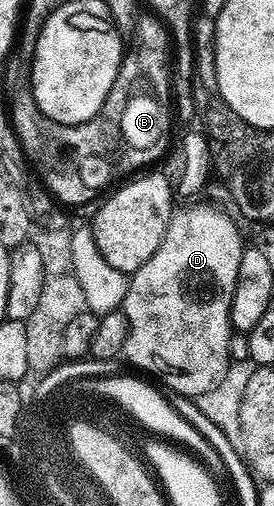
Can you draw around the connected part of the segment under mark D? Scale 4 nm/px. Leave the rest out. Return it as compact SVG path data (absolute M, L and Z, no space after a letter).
M195 205L180 213L178 210L161 239L161 247L153 251L151 258L136 273L130 274L121 306L129 323L122 356L127 357L129 364L144 369L144 374L160 377L171 388L168 390L172 394L193 399L209 391L209 387L216 385L227 370L229 339L233 334L231 300L245 248L234 224L236 222L219 207L210 209L207 205Z

